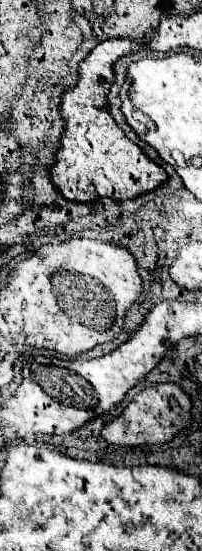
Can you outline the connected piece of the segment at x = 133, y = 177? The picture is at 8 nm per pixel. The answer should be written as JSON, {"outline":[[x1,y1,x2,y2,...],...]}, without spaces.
{"outline":[[132,40,100,42,78,64,78,82,62,92,58,112,66,124,60,134,60,146,54,152,54,164,50,166,50,182,68,200,92,202,96,194,116,200,134,198,162,186,168,178,166,172,142,152,142,148,126,138,106,110,106,94,114,80,112,64,132,50,138,50,138,44]]}

